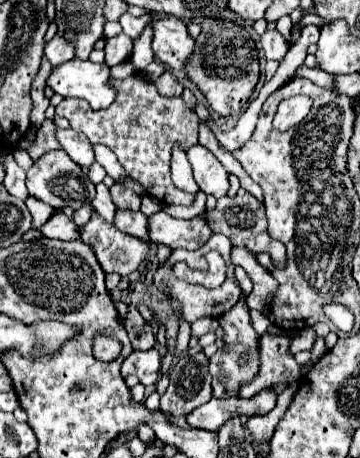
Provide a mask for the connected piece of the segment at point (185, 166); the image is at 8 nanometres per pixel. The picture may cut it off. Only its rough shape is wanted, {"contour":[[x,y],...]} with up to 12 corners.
{"contour":[[181,144],[173,146],[171,176],[175,186],[197,192],[191,164]]}

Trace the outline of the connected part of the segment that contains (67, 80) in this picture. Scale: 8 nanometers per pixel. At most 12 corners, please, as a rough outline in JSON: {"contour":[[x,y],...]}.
{"contour":[[73,58],[53,68],[47,86],[93,110],[117,96],[109,66]]}

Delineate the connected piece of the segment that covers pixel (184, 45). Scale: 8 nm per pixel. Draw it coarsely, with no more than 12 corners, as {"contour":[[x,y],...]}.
{"contour":[[175,16],[153,20],[153,52],[201,96],[185,68],[195,40]]}

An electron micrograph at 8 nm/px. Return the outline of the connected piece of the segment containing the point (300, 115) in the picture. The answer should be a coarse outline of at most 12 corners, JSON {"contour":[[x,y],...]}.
{"contour":[[293,96],[279,104],[273,126],[297,126],[311,110],[311,98]]}

